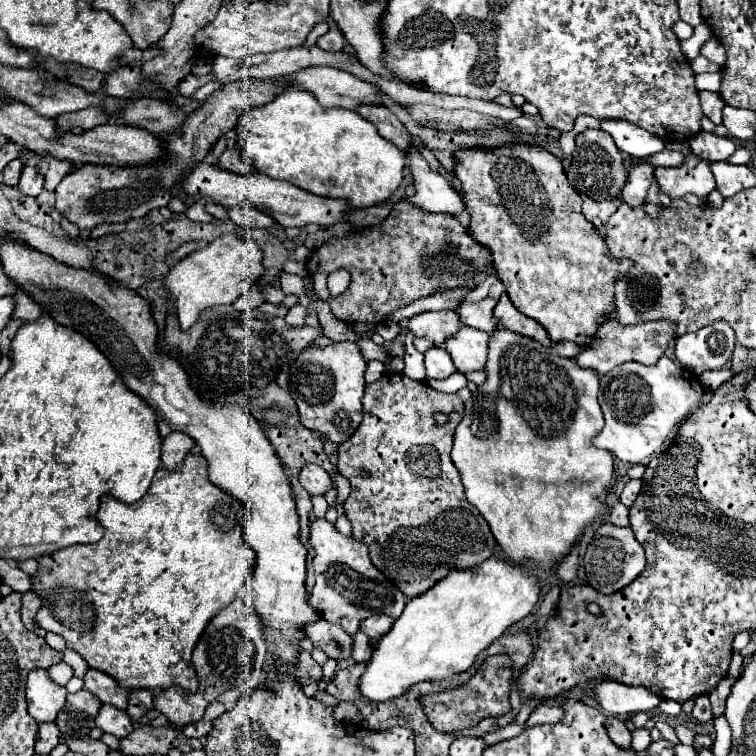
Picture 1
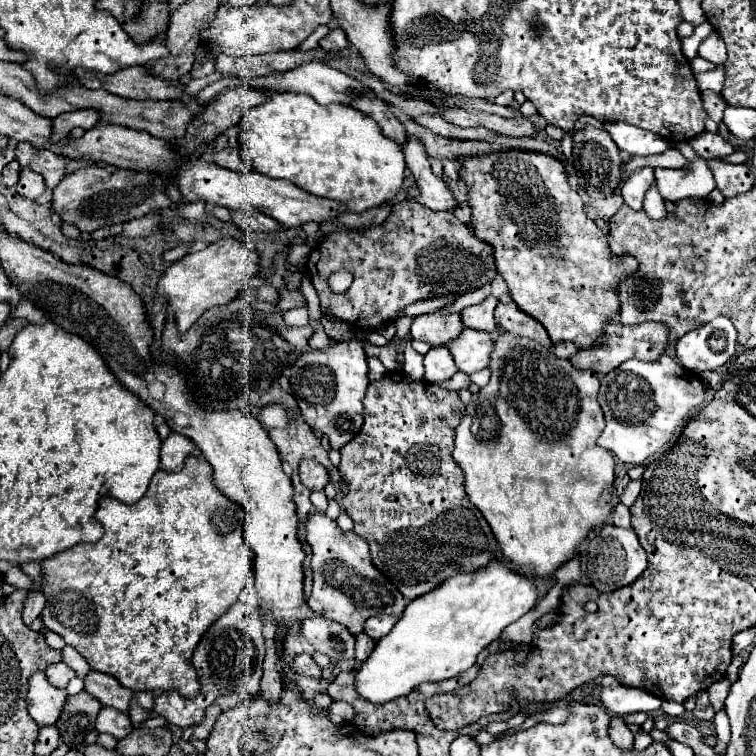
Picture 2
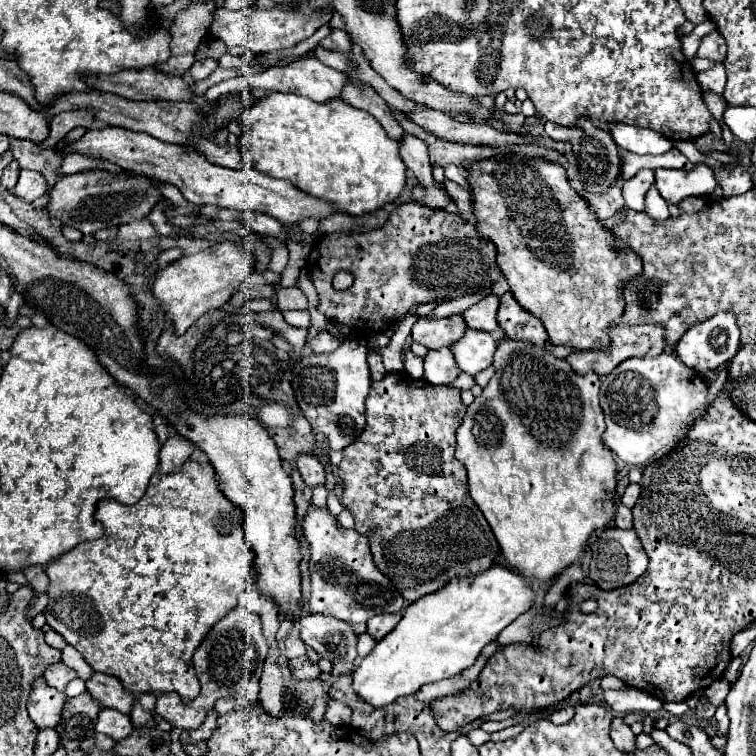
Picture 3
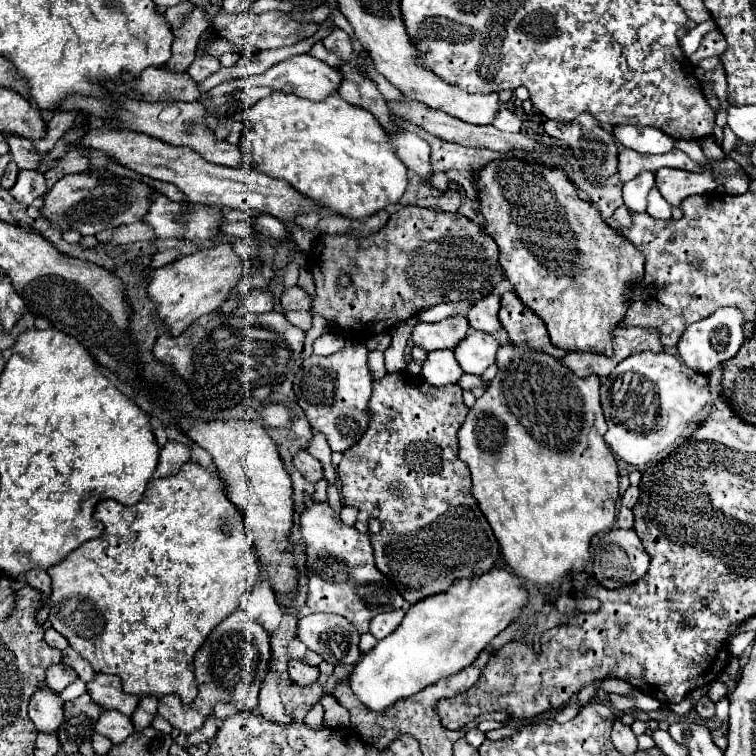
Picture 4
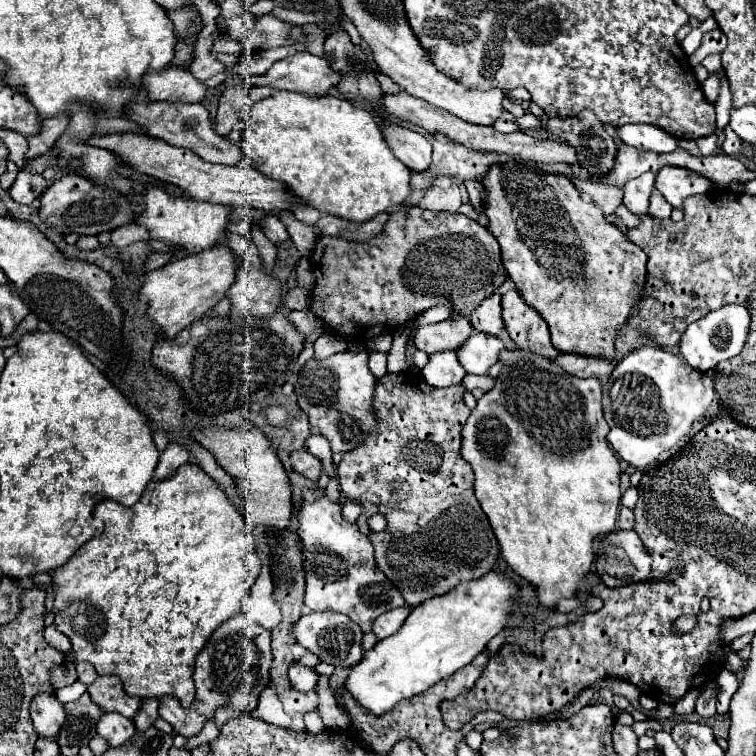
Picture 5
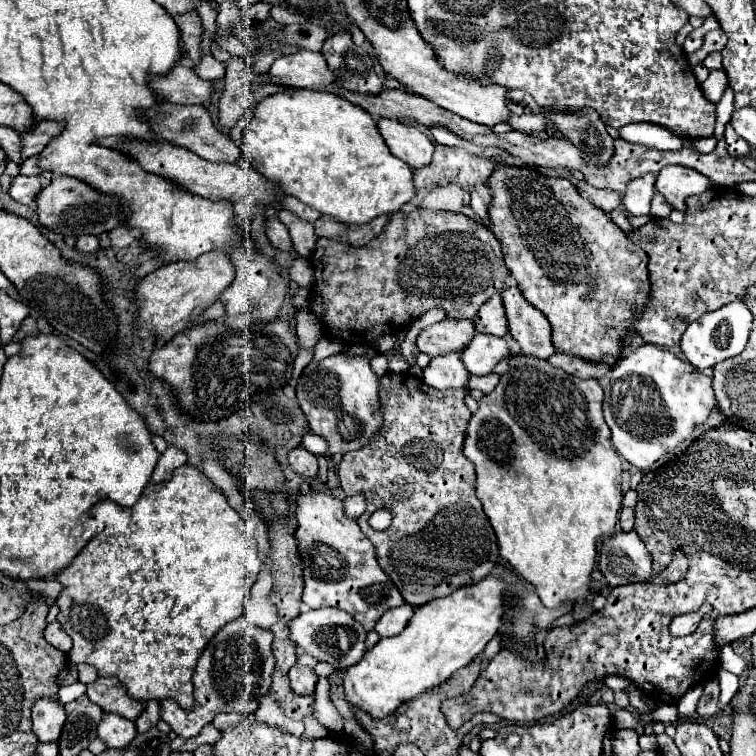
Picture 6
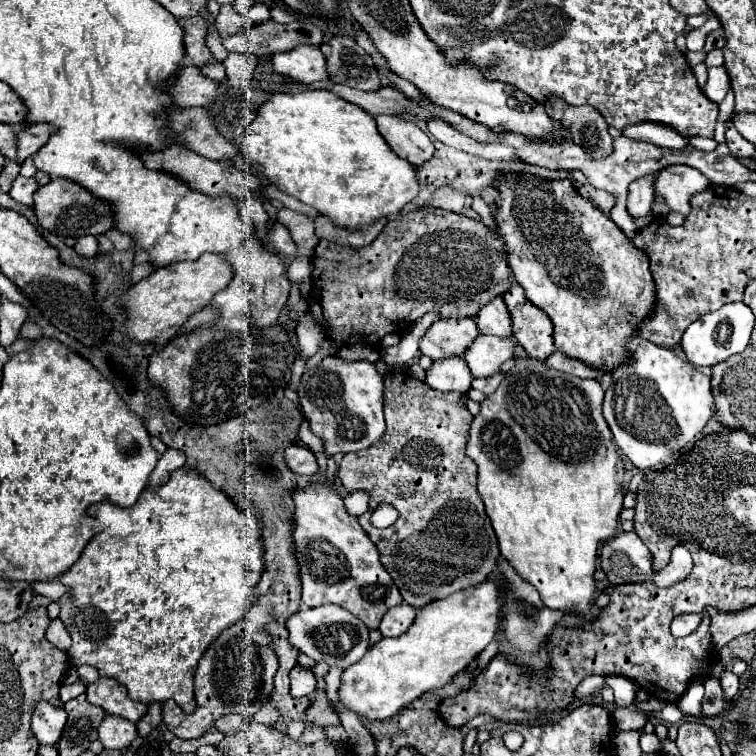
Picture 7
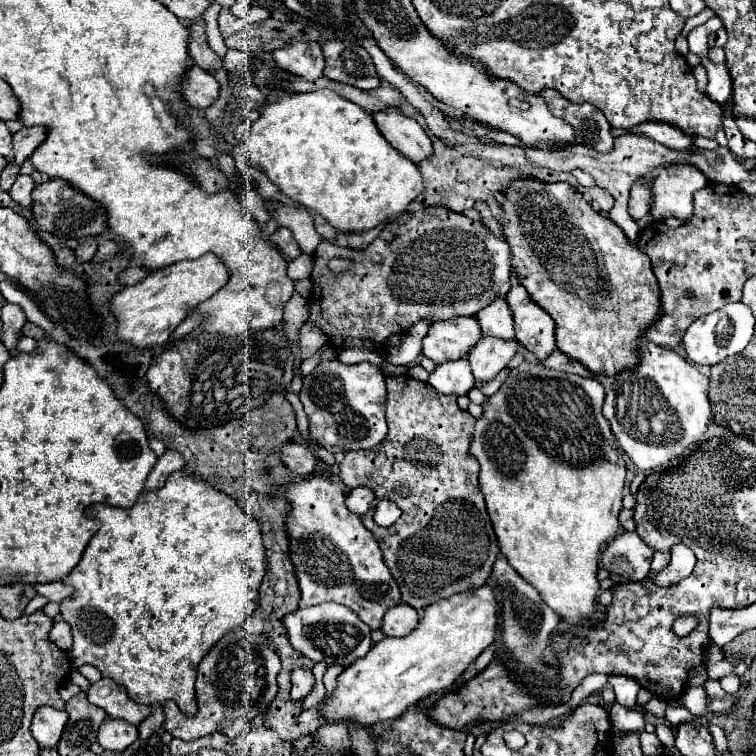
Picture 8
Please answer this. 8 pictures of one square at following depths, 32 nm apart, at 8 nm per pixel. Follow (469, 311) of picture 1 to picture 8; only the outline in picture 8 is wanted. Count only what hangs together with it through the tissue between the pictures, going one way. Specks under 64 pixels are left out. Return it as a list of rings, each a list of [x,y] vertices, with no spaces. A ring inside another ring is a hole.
[[[496,298],[492,304],[482,308],[476,314],[476,320],[478,320],[484,336],[496,336],[496,338],[502,338],[502,340],[514,338],[512,312],[510,312],[504,298]]]

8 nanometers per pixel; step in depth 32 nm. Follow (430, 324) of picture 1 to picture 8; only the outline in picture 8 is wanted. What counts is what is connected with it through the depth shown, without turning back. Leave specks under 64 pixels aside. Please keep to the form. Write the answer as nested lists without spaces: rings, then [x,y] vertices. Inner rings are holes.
[[[458,316],[452,320],[438,320],[430,326],[422,340],[422,354],[434,362],[458,360],[468,354],[468,348],[482,338],[476,320]]]

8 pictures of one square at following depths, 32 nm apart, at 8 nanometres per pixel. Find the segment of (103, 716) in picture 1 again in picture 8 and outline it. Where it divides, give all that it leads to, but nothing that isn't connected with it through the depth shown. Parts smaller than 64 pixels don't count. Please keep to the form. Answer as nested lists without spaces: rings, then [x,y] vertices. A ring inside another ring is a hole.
[[[106,718],[102,726],[98,728],[98,742],[104,750],[116,750],[122,752],[126,750],[134,740],[138,738],[138,728],[132,726],[126,720],[118,718]]]

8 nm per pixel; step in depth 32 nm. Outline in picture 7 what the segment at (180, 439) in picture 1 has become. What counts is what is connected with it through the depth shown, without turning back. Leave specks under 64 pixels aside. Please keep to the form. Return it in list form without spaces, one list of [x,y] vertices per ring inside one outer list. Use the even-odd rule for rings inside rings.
[[[168,448],[162,456],[160,456],[160,460],[158,460],[158,464],[156,464],[156,468],[152,470],[152,474],[150,474],[150,486],[158,486],[158,484],[164,484],[168,478],[170,478],[170,474],[176,470],[176,468],[180,468],[180,466],[184,466],[184,462],[186,462],[186,456],[184,456],[184,452],[180,452],[180,450],[174,450],[174,448]]]

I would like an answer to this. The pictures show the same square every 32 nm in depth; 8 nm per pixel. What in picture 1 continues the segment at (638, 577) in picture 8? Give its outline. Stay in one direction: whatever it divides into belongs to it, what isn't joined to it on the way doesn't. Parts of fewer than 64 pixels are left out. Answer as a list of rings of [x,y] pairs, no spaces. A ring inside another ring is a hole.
[[[610,522],[602,524],[596,530],[584,554],[584,572],[586,572],[588,584],[600,594],[614,594],[624,586],[628,586],[630,582],[634,582],[644,570],[644,564],[646,564],[644,548],[638,544],[634,532],[630,528],[620,528]]]

